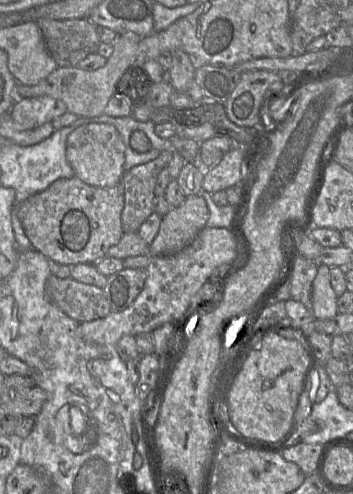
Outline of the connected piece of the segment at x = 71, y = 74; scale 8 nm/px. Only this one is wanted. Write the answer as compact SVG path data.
M132 32L118 34L113 42L114 51L103 67L93 71L77 67L57 67L36 85L27 86L16 83L16 98L50 96L62 100L67 111L79 117L100 116L104 114L109 99L116 93L116 84L121 76L129 67L135 65L141 39L142 37Z

